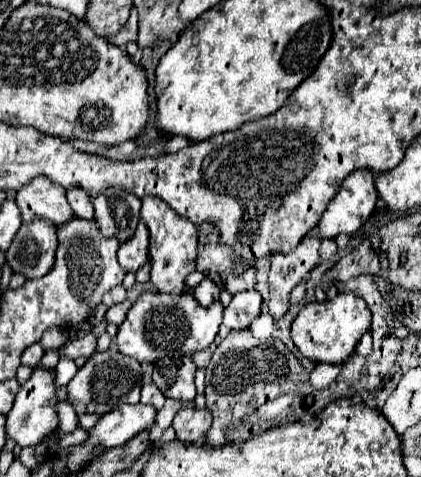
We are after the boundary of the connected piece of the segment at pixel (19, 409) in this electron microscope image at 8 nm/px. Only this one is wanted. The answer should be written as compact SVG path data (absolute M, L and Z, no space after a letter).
M37 365L33 375L21 385L13 409L7 415L7 437L15 439L19 447L33 447L41 443L47 435L57 431L59 417L57 417L57 385L55 385L55 369L45 369Z

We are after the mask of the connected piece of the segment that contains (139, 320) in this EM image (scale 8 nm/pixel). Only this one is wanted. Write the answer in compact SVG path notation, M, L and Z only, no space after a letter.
M147 291L129 309L127 319L121 323L117 331L115 343L123 355L129 355L139 363L141 361L157 363L159 359L165 359L169 355L193 355L195 351L201 351L215 341L221 319L223 319L221 301L203 307L191 293L177 297Z

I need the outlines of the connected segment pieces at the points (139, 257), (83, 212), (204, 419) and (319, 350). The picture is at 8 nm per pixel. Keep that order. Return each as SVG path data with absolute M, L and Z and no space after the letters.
M139 221L135 235L119 247L119 263L127 271L137 271L149 259L149 229Z
M81 187L67 191L67 199L69 205L73 207L73 213L81 219L93 219L93 205L89 203L89 195L85 195L85 191L81 191Z
M185 407L181 409L175 419L173 419L173 427L177 431L177 439L179 441L189 441L189 443L197 443L211 427L211 411L209 409L195 409L195 407Z
M351 291L339 293L335 299L323 303L309 303L291 325L291 339L303 357L315 363L343 363L347 361L361 335L371 327L371 311L363 299L357 299Z

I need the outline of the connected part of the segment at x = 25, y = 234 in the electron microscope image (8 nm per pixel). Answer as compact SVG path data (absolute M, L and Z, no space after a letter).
M35 219L33 223L21 225L7 251L7 261L15 273L23 273L27 279L35 279L51 271L55 249L55 225L43 219Z

